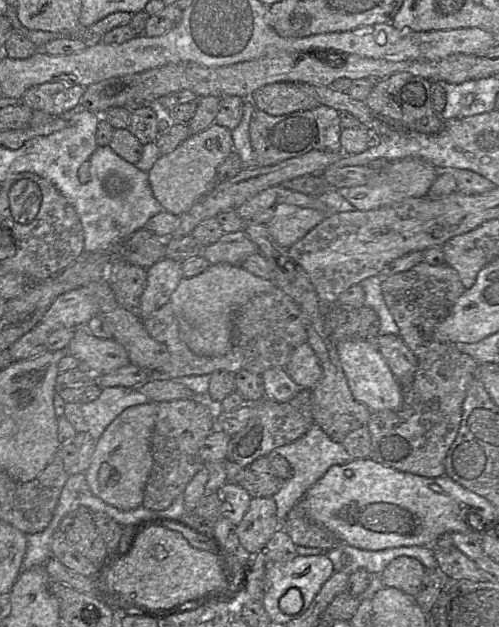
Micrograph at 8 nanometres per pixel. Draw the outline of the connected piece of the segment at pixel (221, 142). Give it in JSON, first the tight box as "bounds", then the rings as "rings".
{"bounds":[148,123,232,216],"rings":[[[213,123],[189,136],[173,151],[161,155],[148,171],[148,177],[153,195],[163,211],[180,216],[210,192],[217,184],[217,167],[232,151],[231,130]]]}

